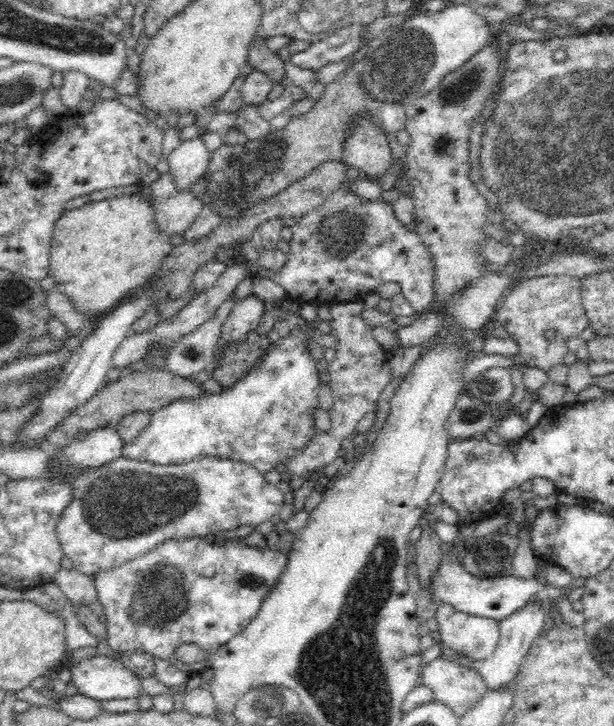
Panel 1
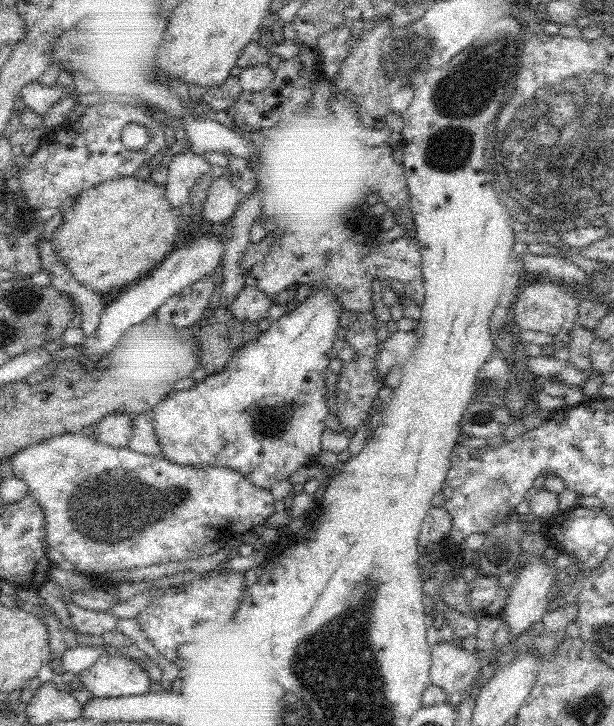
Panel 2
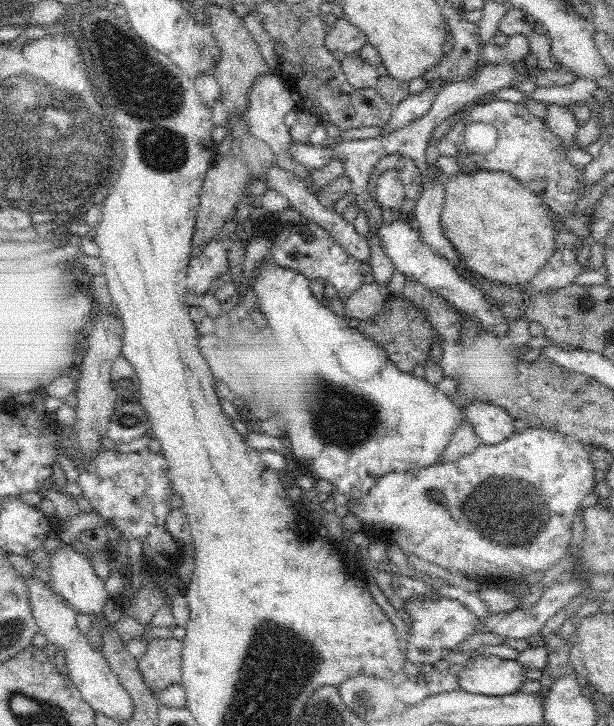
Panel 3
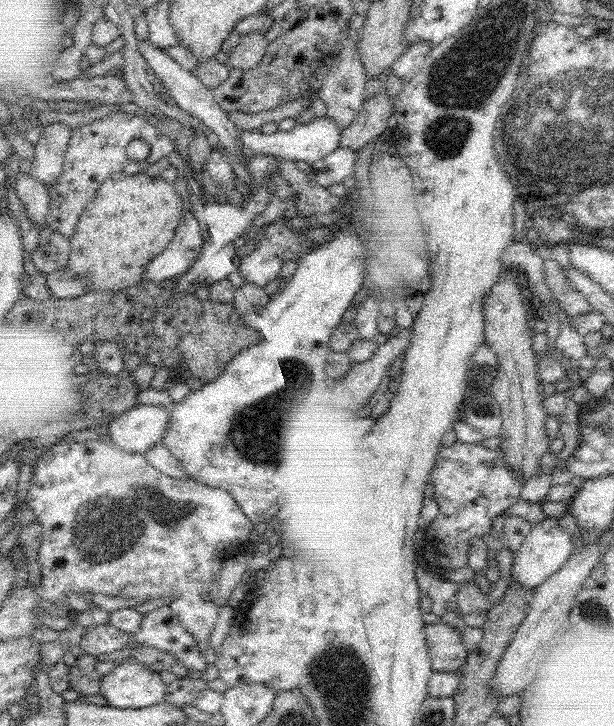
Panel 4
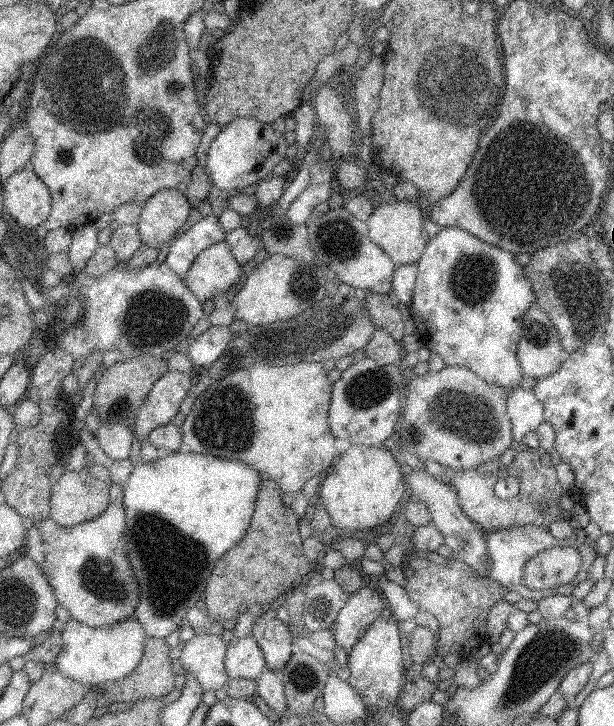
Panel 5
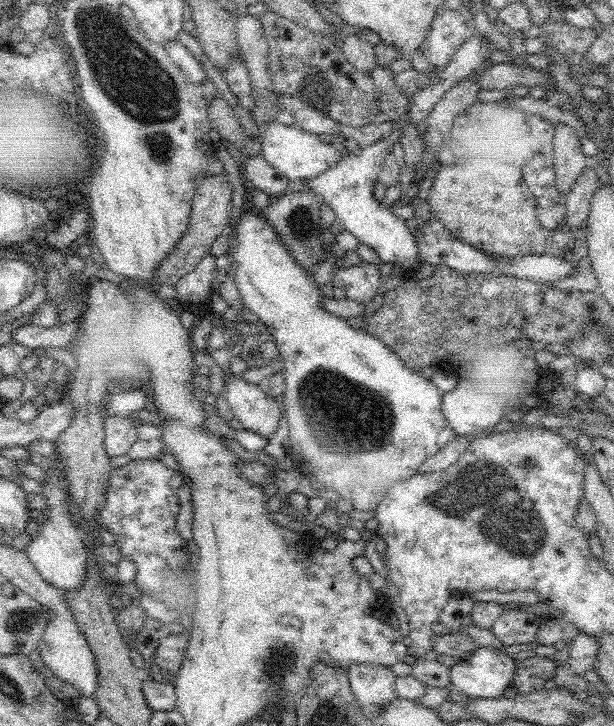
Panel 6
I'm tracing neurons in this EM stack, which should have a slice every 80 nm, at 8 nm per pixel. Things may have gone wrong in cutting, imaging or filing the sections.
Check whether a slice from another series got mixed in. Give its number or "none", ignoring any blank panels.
5

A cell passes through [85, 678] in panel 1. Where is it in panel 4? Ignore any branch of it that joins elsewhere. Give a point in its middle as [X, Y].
[130, 685]

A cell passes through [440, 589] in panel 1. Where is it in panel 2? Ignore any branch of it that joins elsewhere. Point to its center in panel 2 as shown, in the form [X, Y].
[488, 599]

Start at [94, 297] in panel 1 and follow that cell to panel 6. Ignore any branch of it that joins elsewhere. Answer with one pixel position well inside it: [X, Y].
[484, 202]

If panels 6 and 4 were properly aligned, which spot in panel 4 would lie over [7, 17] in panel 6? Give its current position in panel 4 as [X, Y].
[601, 5]

